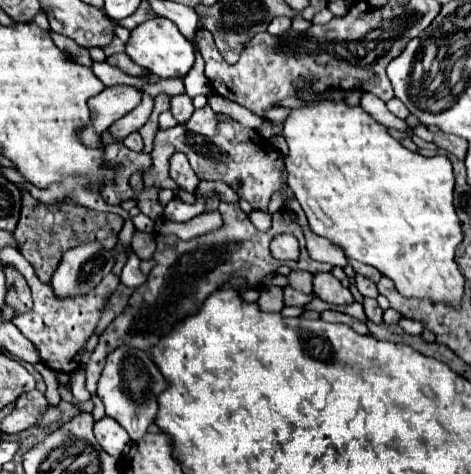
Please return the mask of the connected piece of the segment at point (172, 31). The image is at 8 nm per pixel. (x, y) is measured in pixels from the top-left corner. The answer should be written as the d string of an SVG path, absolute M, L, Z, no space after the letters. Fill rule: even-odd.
M153 17L141 25L137 25L131 31L129 41L125 43L125 53L141 67L149 69L151 73L159 75L161 79L169 77L185 77L189 69L193 67L195 55L193 55L193 45L181 35L177 25L171 19L165 17Z

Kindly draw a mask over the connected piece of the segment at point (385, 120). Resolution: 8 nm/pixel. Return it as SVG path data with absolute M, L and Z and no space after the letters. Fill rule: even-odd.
M363 92L360 105L377 122L387 128L394 128L402 132L407 132L408 125L405 121L394 116L387 108L386 103L369 92Z

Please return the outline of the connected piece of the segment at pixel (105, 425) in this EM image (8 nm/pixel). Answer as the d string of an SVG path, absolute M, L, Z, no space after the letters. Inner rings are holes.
M107 415L95 421L95 437L99 445L113 457L123 457L127 453L127 447L131 445L127 431Z

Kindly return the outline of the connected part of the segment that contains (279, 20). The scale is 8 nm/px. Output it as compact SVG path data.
M275 17L267 31L271 31L271 35L283 35L289 27L291 27L291 19L289 17Z

